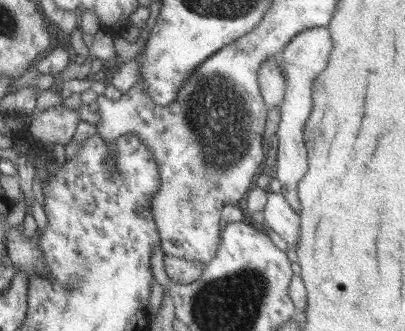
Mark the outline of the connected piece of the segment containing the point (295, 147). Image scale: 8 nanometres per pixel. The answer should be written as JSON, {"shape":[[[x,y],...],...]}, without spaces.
{"shape":[[[311,28],[311,30],[303,30],[299,36],[293,36],[291,42],[283,48],[283,52],[279,54],[281,60],[281,68],[283,68],[283,76],[285,76],[285,100],[279,106],[279,126],[277,126],[277,154],[275,154],[275,178],[281,182],[281,192],[285,196],[285,200],[289,202],[289,206],[295,212],[301,212],[301,204],[299,204],[299,182],[307,172],[307,148],[303,144],[303,128],[305,128],[305,118],[311,112],[311,86],[315,82],[315,78],[327,68],[327,60],[331,56],[333,50],[333,40],[327,28]]]}

